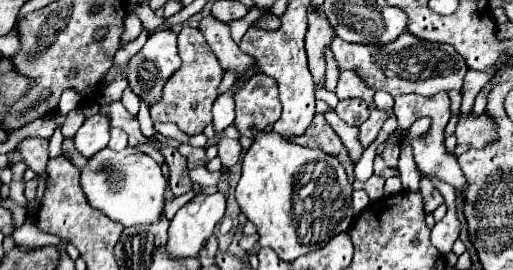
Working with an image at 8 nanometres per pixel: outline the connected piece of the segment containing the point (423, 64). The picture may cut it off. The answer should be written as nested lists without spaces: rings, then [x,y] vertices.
[[[403,31],[395,41],[387,45],[361,45],[347,41],[333,41],[331,51],[339,63],[339,69],[357,71],[371,89],[385,89],[393,97],[405,93],[417,95],[435,95],[437,91],[461,91],[463,77],[467,73],[465,59],[445,43],[431,43],[417,39],[413,33]]]

